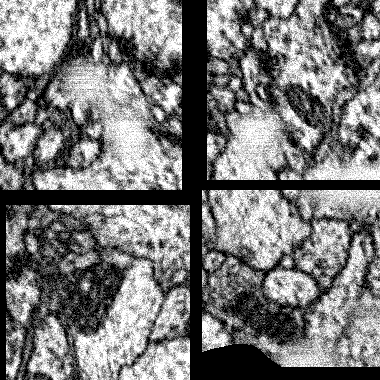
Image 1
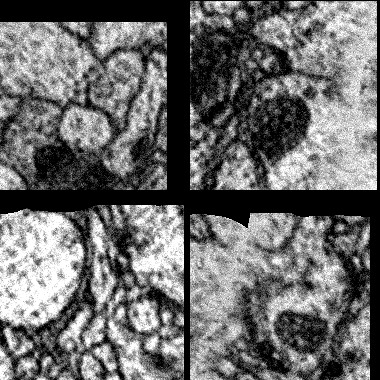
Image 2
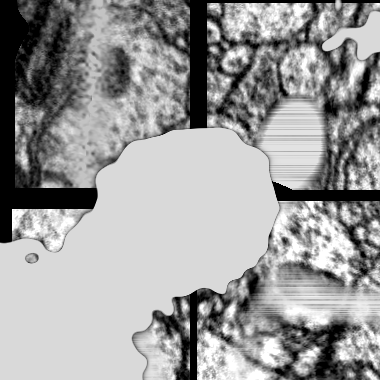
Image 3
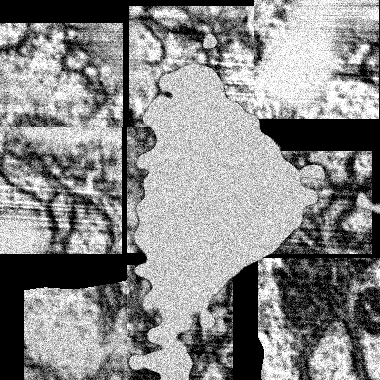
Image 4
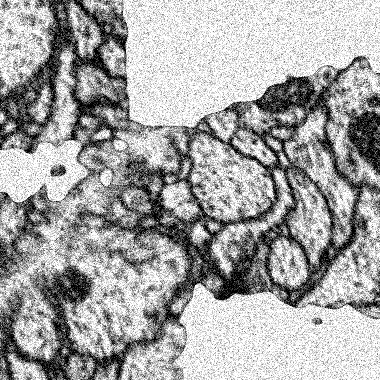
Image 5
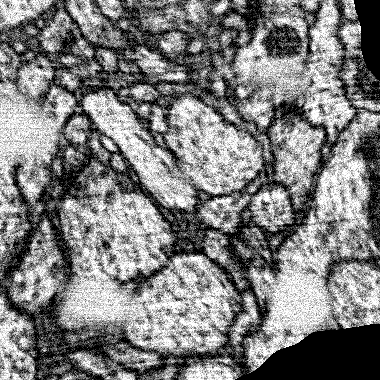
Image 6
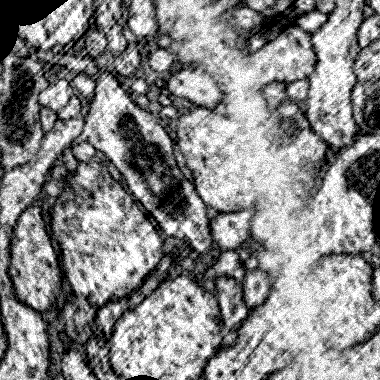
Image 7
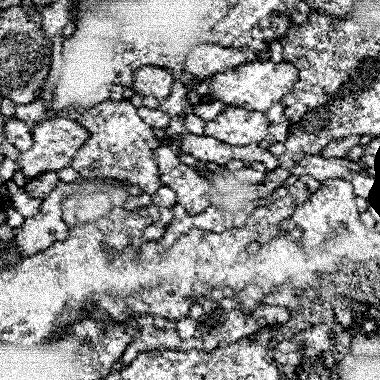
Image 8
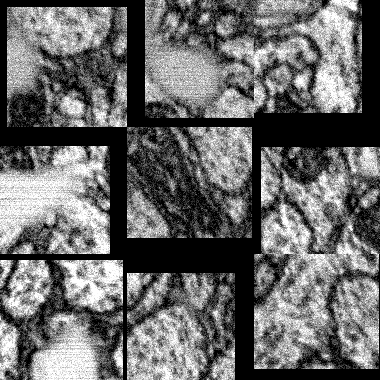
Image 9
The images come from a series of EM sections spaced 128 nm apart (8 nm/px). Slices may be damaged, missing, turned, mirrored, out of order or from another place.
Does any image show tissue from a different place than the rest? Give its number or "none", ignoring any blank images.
8

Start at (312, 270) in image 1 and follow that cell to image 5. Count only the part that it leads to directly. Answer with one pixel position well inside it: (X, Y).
(312, 229)

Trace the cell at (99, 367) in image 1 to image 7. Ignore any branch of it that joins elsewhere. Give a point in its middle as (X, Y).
(106, 240)

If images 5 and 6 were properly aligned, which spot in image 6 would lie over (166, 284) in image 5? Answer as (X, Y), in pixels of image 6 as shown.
(162, 240)

